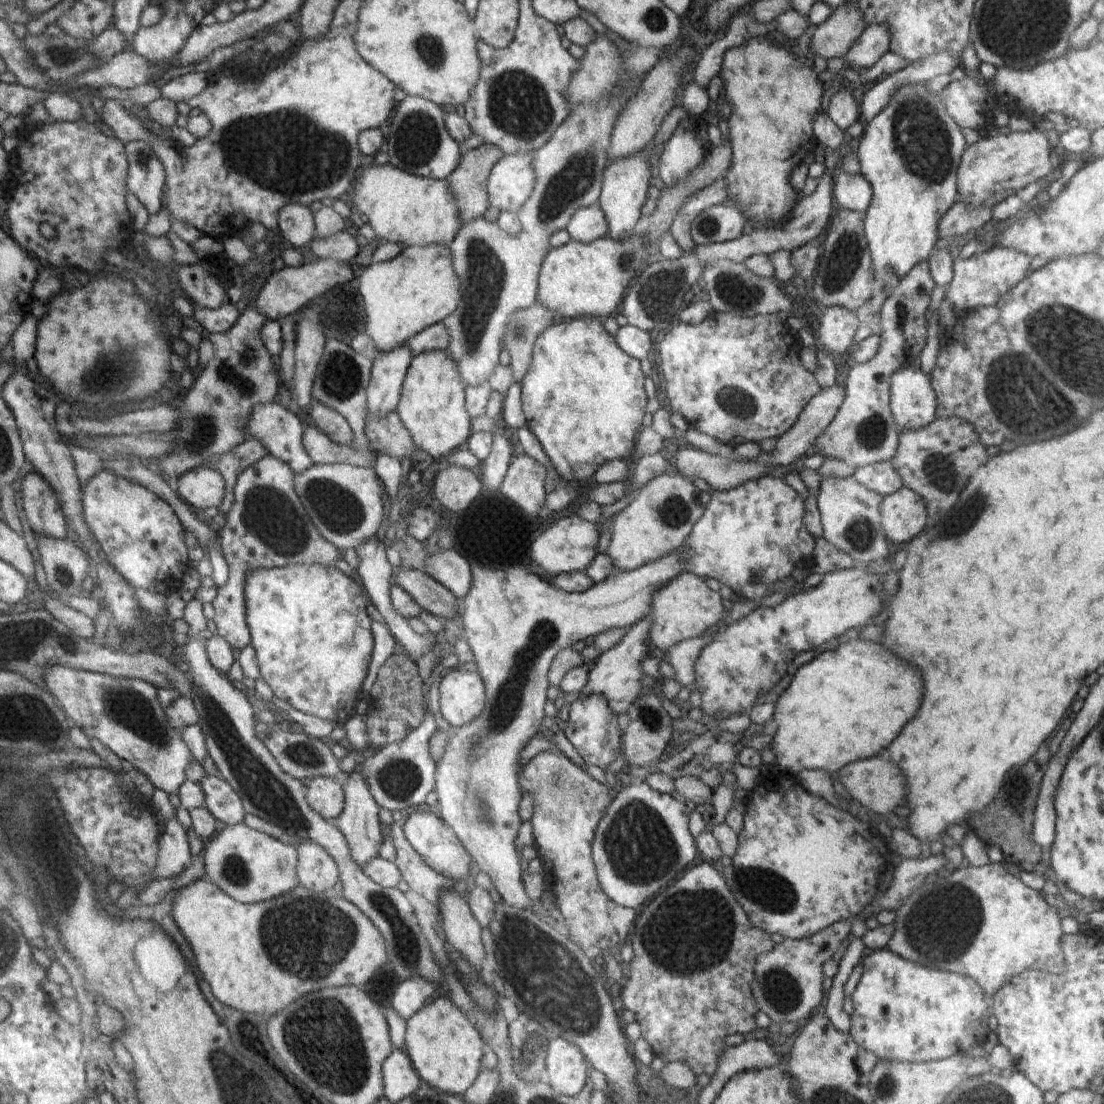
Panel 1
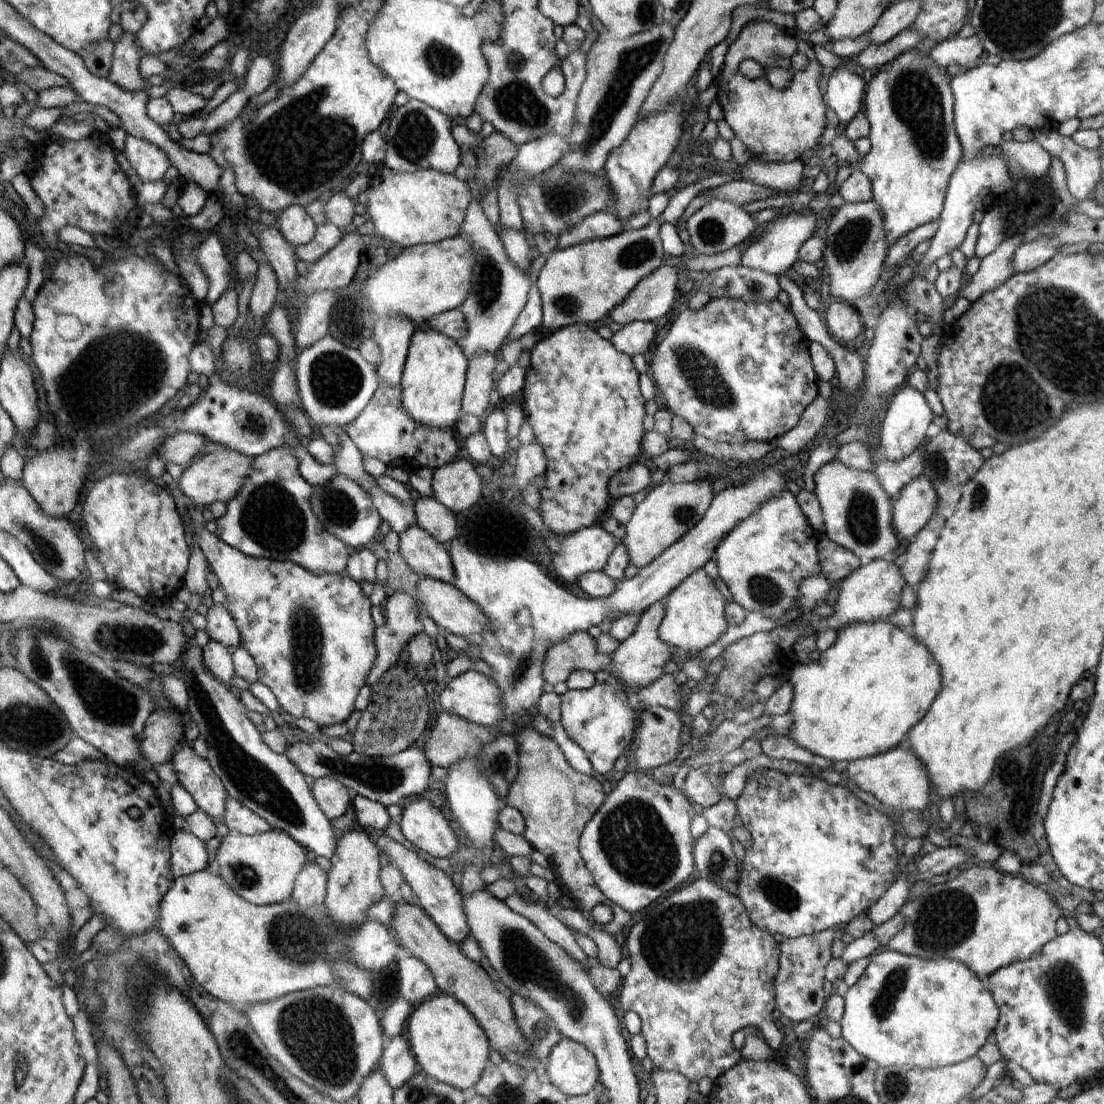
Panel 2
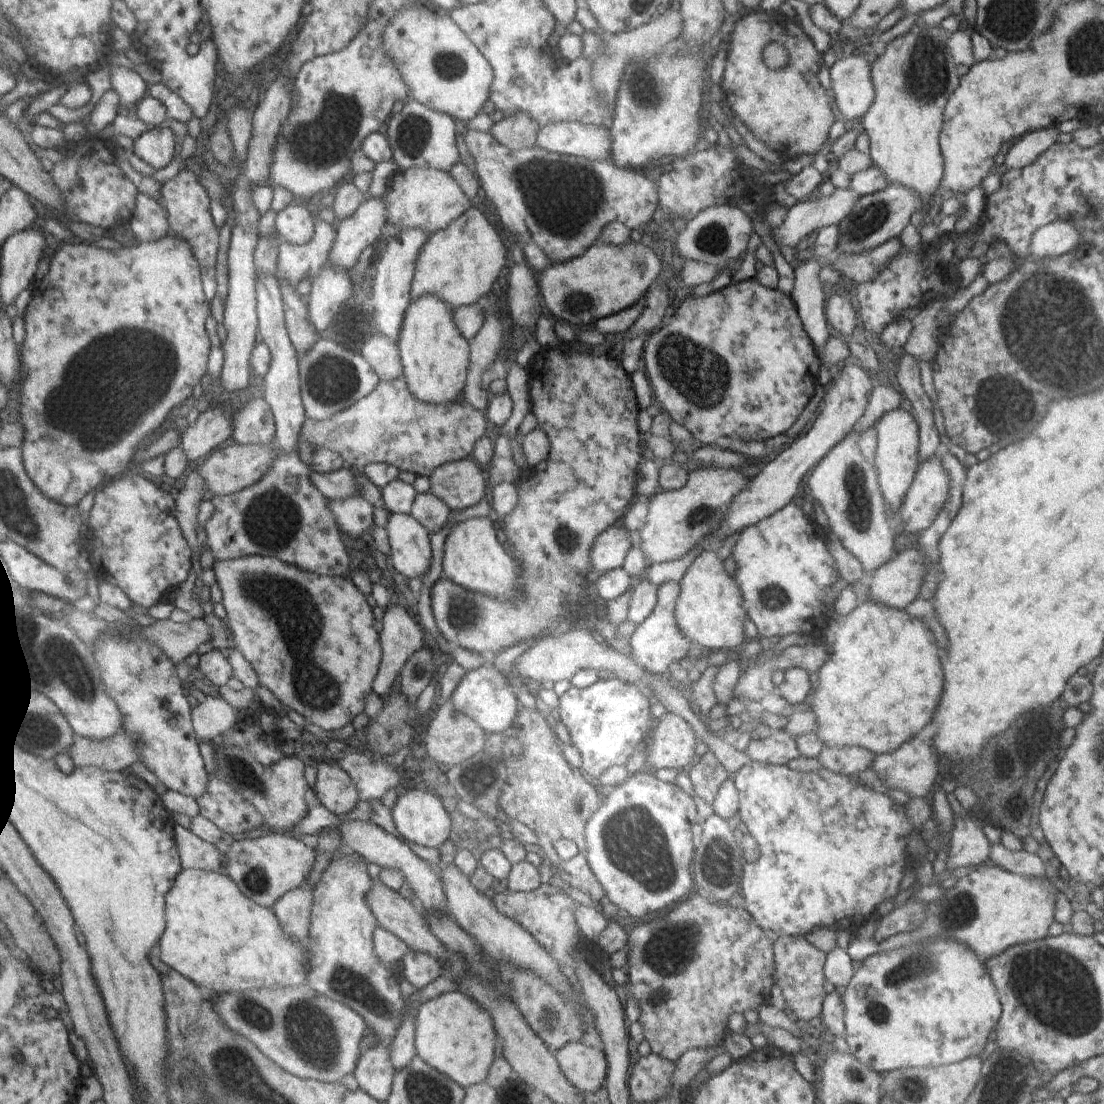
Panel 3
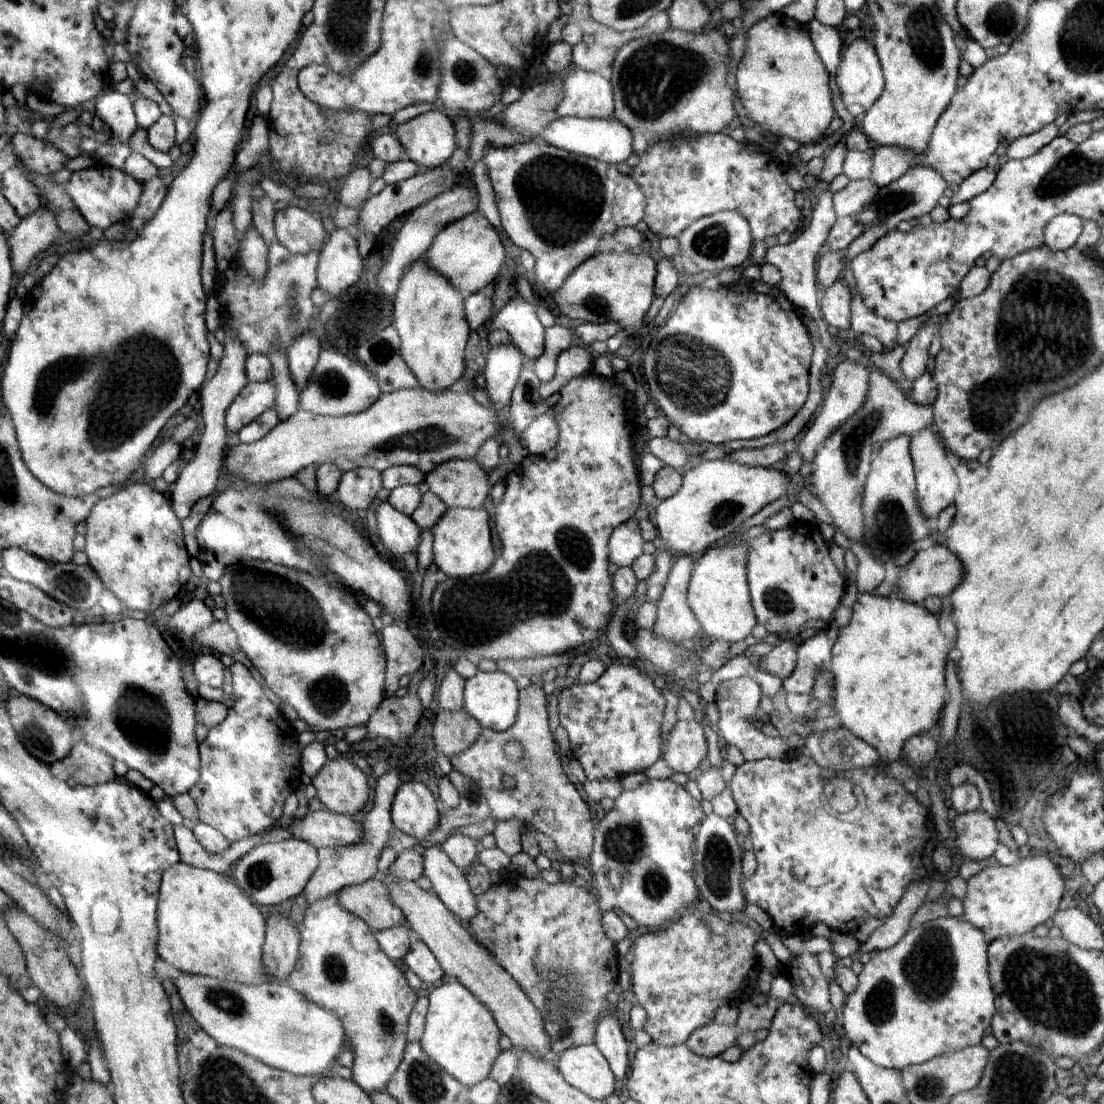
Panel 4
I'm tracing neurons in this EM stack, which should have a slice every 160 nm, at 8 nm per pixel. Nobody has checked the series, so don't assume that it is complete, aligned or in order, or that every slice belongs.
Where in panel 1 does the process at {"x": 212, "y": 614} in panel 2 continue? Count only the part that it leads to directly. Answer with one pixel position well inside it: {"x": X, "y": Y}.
{"x": 269, "y": 527}

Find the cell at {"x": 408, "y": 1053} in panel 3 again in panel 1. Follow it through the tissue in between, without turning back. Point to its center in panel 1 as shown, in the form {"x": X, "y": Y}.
{"x": 401, "y": 1079}

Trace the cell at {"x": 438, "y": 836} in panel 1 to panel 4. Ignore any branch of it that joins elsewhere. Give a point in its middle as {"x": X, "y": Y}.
{"x": 415, "y": 811}

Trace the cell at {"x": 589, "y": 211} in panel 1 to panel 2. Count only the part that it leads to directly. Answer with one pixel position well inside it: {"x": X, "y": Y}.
{"x": 600, "y": 226}

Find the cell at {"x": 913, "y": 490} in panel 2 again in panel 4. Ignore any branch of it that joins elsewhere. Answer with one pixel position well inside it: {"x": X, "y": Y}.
{"x": 936, "y": 481}

